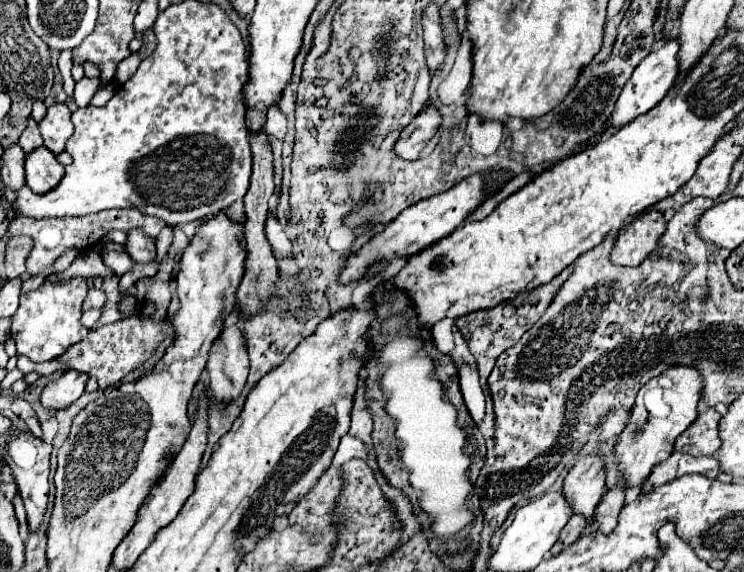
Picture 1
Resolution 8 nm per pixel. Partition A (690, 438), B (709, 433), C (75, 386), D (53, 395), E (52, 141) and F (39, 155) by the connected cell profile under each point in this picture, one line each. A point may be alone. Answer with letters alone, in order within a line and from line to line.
A B
C D
E
F

